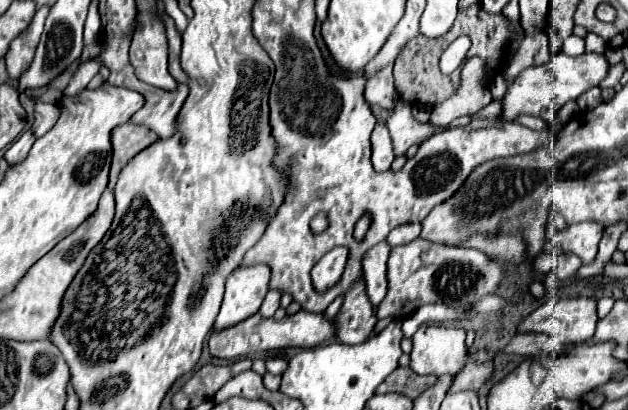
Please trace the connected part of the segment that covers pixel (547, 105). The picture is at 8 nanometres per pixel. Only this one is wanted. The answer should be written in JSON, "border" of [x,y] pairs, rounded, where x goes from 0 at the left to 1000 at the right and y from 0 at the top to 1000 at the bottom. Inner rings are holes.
{"border":[[[896,127],[884,132],[871,156],[846,161],[833,171],[820,200],[811,210],[804,239],[801,239],[801,288],[817,293],[826,278],[849,278],[865,288],[868,298],[881,298],[884,273],[906,244],[919,244],[928,224],[935,224],[944,210],[954,210],[954,200],[967,185],[970,151],[963,132],[925,132],[925,137],[903,137]]]}

